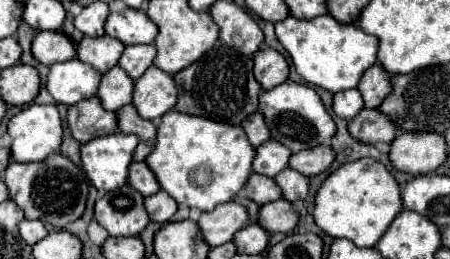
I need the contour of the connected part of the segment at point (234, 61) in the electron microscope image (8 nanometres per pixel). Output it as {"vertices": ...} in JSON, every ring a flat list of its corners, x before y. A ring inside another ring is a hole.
{"vertices":[[220,44,212,48,198,62,180,70,174,80,180,88,176,110,184,114,194,114,226,124,240,124,246,116,258,110,258,94,262,86,252,74,252,58,236,52,230,46]]}

